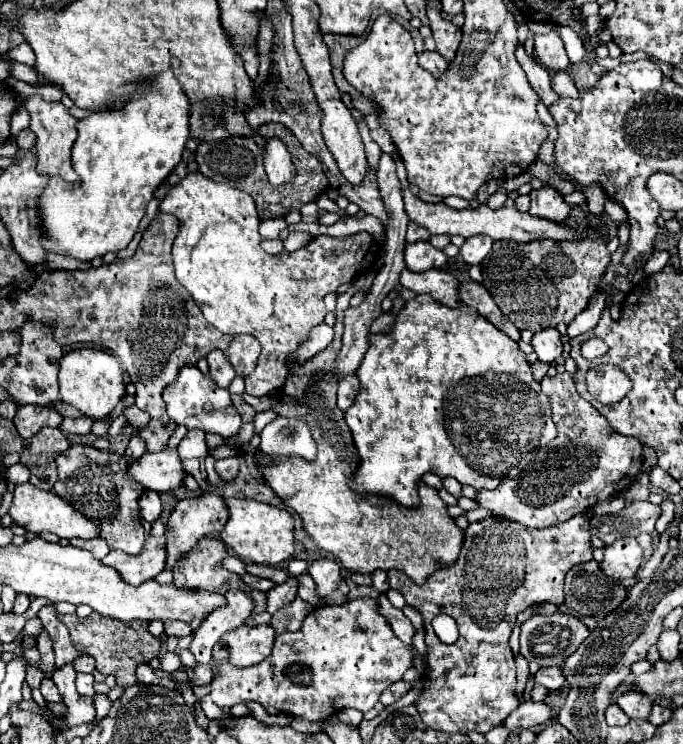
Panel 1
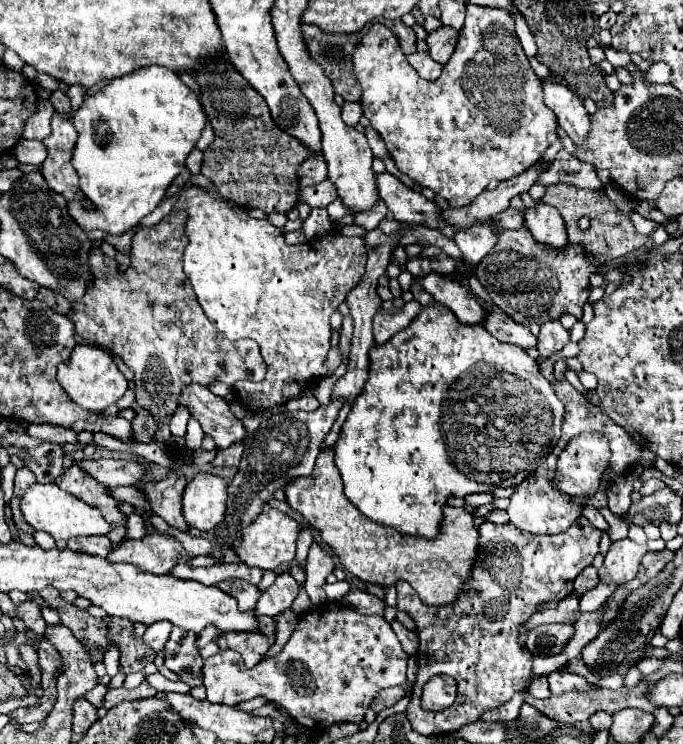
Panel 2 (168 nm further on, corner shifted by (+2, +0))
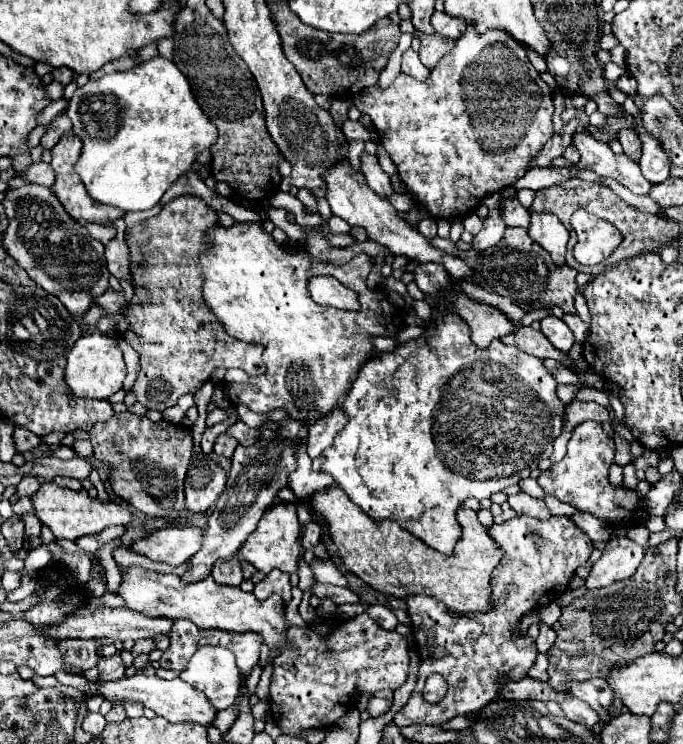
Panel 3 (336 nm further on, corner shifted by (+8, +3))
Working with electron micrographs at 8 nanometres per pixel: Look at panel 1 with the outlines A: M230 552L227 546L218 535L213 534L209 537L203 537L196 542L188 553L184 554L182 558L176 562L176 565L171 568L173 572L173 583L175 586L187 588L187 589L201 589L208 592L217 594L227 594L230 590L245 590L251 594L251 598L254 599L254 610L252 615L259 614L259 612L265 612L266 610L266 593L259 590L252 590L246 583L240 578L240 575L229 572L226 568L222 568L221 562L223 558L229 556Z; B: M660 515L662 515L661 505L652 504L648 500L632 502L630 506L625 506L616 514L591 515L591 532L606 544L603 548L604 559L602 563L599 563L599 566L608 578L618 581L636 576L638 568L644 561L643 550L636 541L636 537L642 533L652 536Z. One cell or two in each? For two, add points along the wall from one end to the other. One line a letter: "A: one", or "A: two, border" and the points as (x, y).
A: one
B: two, border (635, 537), (619, 537), (606, 545)

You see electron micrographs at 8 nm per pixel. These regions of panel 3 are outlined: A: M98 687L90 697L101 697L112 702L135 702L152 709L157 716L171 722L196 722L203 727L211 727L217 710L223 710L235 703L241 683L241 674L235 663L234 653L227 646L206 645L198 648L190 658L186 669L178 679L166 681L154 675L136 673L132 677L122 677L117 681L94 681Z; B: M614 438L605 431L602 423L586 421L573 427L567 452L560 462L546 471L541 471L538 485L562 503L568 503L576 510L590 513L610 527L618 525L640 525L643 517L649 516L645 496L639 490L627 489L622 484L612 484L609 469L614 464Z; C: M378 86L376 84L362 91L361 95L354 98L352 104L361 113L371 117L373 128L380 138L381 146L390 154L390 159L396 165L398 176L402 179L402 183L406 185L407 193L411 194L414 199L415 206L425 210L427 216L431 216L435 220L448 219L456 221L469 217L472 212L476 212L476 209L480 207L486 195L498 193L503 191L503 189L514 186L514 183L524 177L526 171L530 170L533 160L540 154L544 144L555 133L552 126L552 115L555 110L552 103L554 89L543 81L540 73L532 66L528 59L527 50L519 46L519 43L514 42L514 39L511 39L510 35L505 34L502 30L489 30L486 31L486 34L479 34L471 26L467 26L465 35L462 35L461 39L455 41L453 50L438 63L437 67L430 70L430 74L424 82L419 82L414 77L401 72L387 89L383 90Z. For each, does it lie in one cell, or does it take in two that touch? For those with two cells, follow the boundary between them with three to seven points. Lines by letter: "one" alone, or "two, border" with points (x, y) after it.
A: two, border (179, 678), (196, 690), (199, 690), (216, 710)
B: one
C: one

